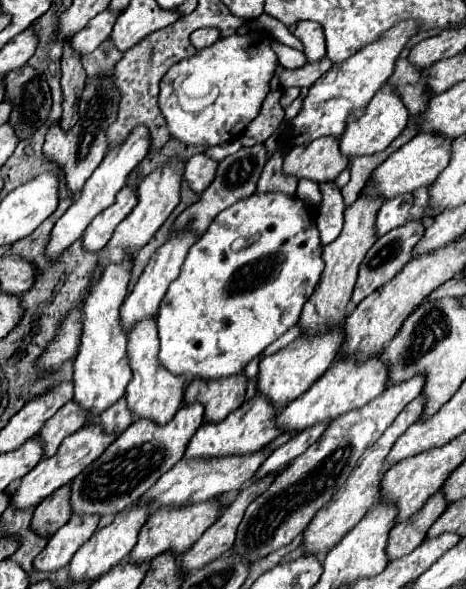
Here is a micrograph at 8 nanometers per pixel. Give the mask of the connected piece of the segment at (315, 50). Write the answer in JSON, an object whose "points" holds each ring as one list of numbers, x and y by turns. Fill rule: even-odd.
{"points":[[301,21,297,23,293,35,303,43,307,61,319,61,325,57,325,35,323,27,315,21]]}

